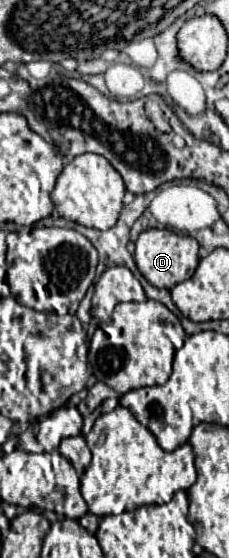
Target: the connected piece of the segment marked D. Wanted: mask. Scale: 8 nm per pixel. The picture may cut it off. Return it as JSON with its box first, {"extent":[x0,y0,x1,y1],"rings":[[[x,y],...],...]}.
{"extent":[135,230,199,290],"rings":[[[143,230],[135,242],[135,264],[139,272],[147,278],[155,288],[171,290],[179,282],[185,282],[193,276],[199,264],[199,244],[191,236],[181,236],[171,230]]]}

